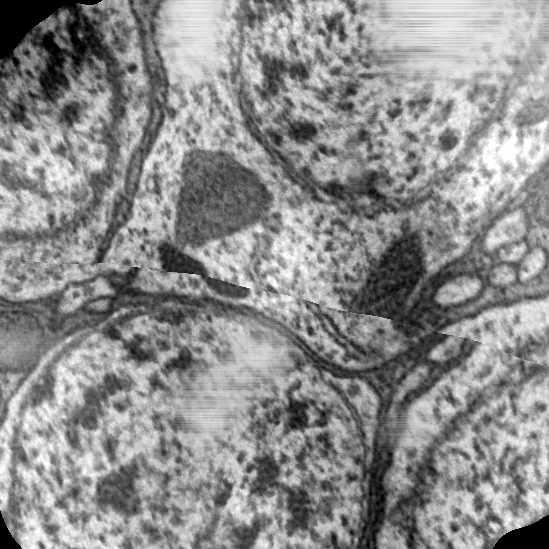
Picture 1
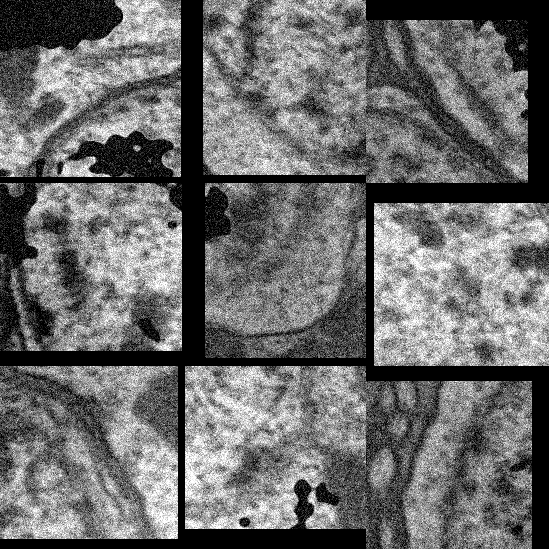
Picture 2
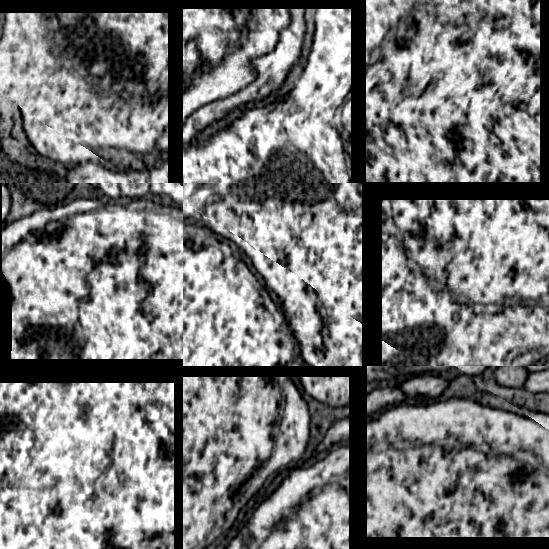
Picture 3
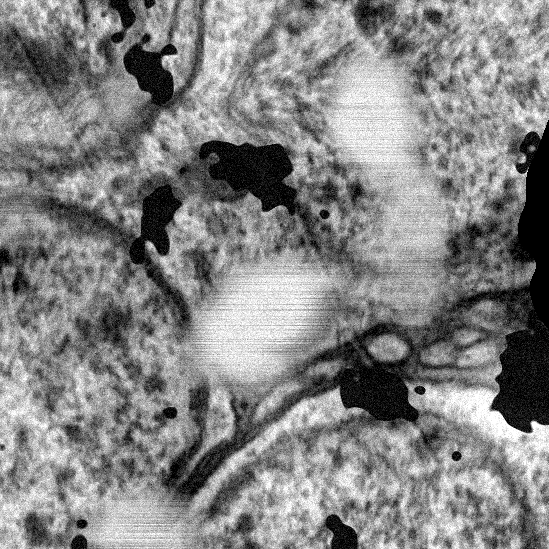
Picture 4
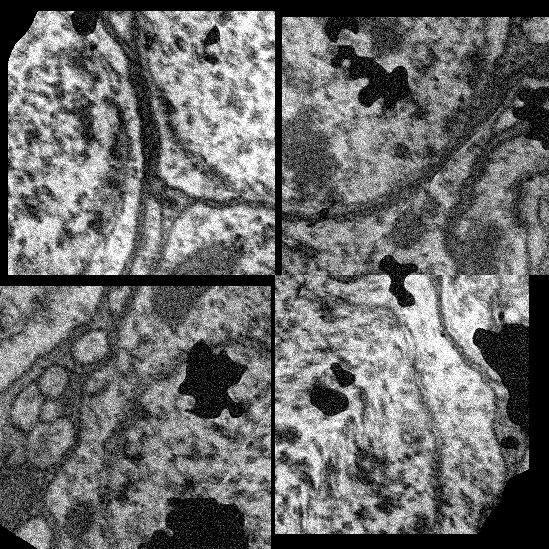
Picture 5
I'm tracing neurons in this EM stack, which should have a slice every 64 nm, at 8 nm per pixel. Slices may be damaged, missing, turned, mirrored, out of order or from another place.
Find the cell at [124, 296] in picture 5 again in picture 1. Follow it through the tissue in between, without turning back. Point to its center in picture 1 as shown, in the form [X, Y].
[444, 351]

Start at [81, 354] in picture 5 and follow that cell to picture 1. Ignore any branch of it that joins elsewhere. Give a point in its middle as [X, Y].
[455, 291]

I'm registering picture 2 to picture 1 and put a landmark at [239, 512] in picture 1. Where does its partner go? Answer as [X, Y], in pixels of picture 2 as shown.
[433, 266]

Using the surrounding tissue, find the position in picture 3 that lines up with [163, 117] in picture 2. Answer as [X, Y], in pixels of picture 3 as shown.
[261, 353]

